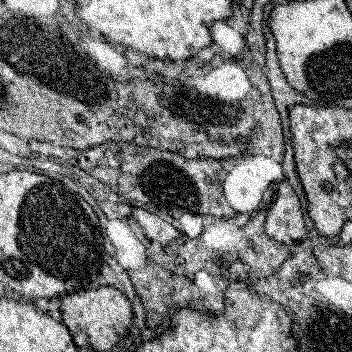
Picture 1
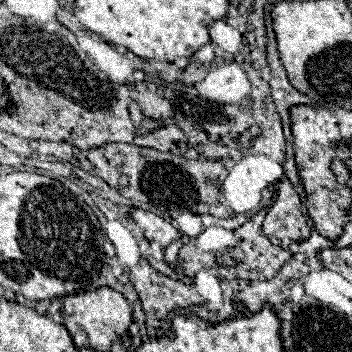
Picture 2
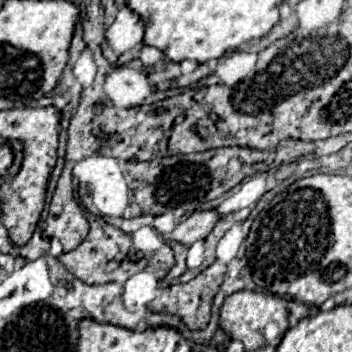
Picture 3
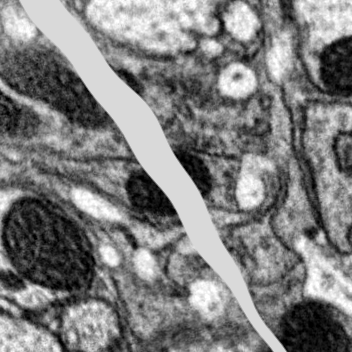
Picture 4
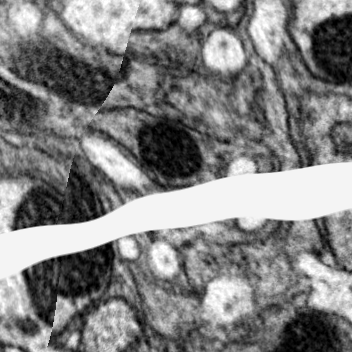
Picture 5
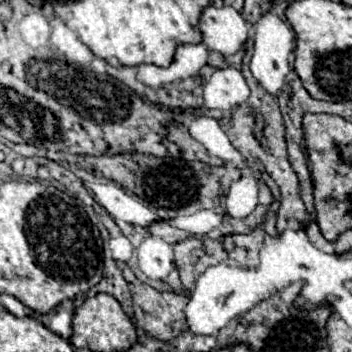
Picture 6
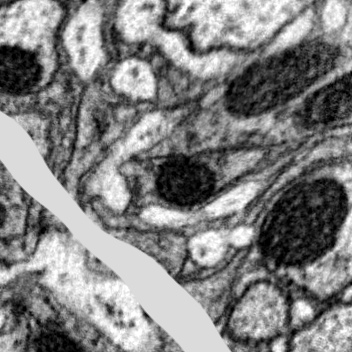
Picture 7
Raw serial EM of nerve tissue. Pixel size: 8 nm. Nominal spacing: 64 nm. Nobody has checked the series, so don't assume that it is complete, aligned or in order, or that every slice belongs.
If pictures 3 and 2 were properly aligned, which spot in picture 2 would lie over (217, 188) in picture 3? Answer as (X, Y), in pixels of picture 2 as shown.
(134, 188)

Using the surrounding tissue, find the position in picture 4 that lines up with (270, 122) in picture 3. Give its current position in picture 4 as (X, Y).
(70, 129)

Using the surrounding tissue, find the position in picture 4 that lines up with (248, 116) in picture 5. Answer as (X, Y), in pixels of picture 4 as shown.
(253, 131)

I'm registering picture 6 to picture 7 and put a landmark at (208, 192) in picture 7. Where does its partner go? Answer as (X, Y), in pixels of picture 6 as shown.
(148, 198)

